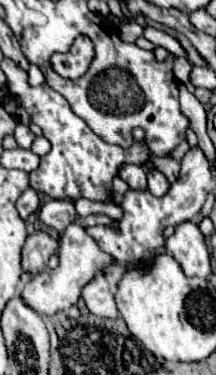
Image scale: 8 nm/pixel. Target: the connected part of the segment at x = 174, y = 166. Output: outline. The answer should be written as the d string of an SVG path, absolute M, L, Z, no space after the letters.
M152 157L152 163L154 163L154 167L156 167L158 171L162 171L162 173L166 175L166 179L168 179L170 183L174 183L174 179L178 179L178 173L180 173L180 163L178 163L178 161L174 161L174 159L170 159L170 157L166 157L166 159Z

